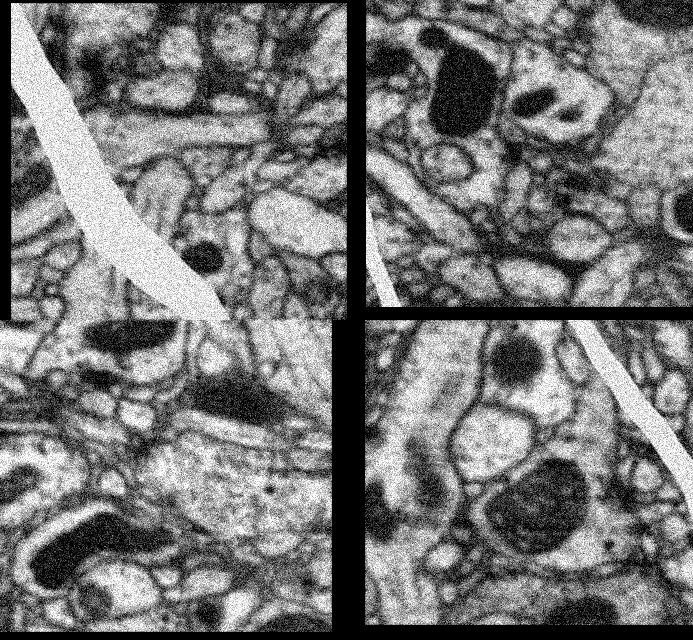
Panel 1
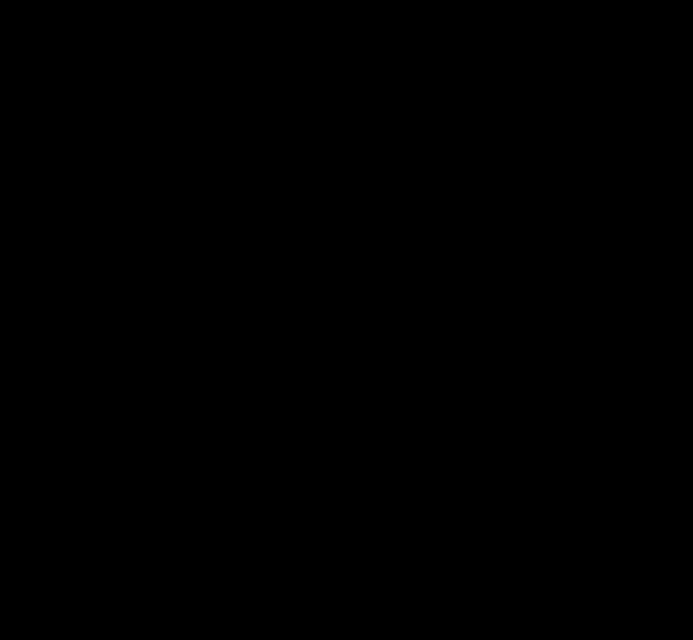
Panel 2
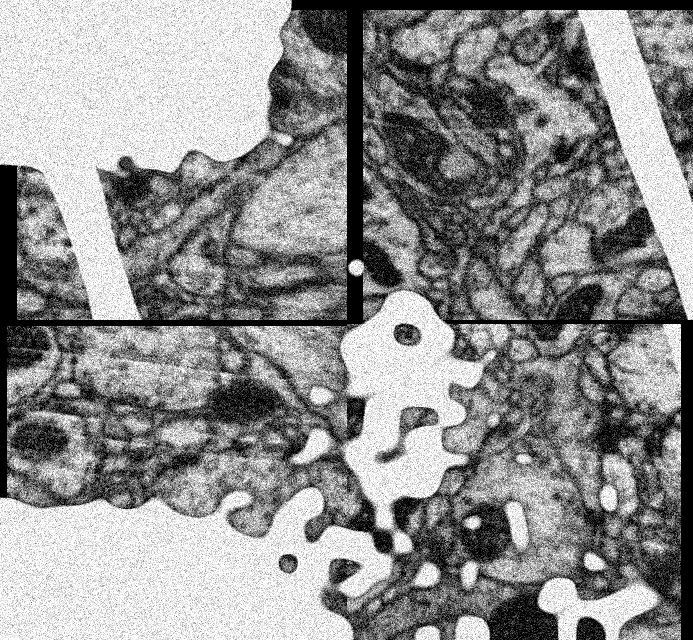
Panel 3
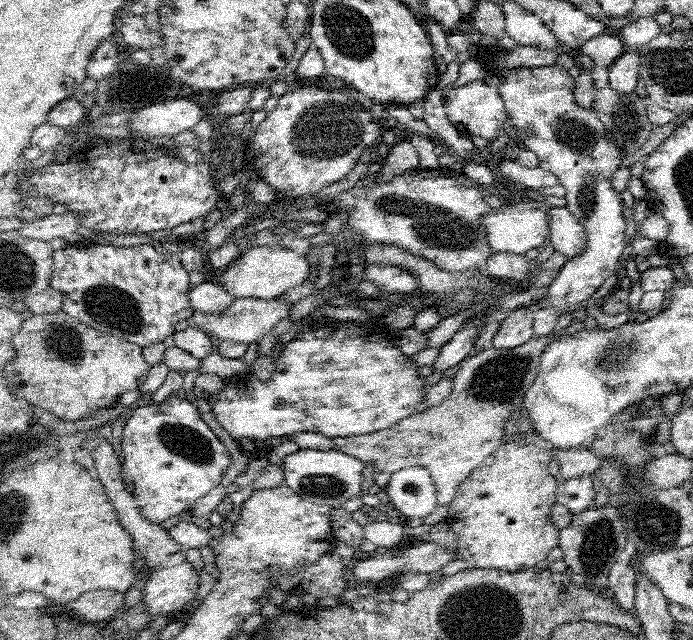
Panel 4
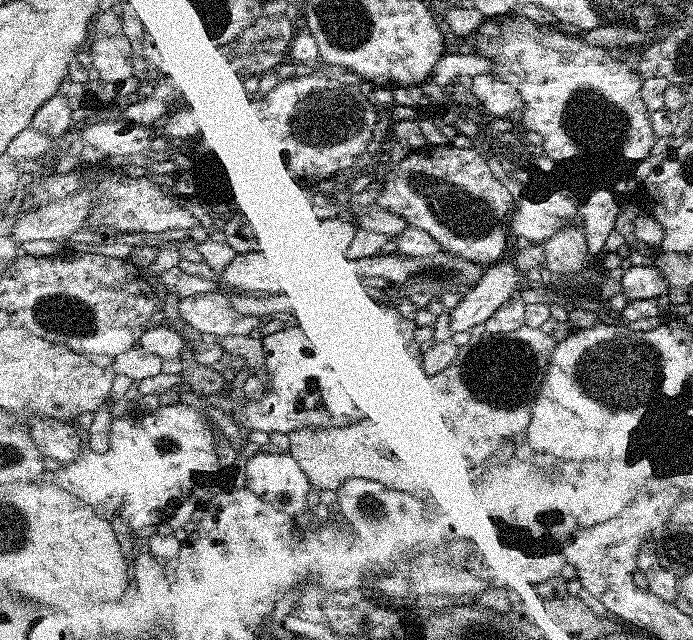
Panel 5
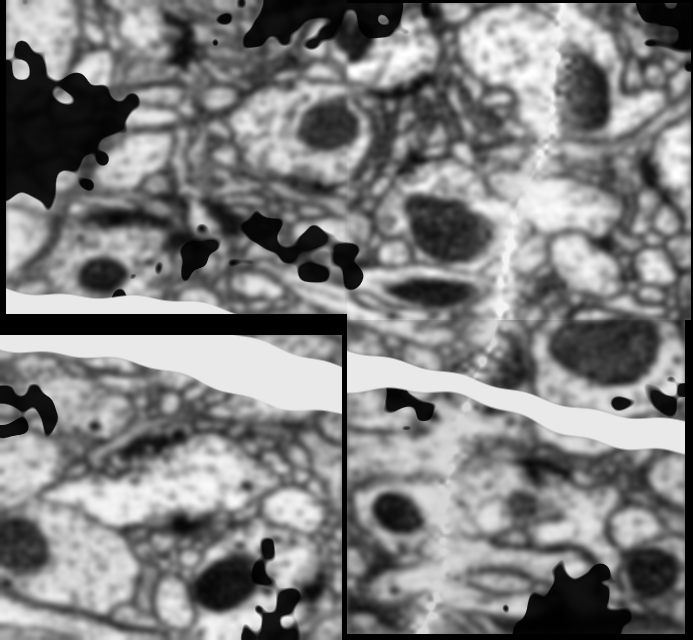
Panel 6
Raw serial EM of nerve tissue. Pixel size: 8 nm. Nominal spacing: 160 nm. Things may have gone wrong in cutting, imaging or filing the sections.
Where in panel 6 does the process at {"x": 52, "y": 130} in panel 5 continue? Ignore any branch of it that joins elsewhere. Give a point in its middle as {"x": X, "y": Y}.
{"x": 95, "y": 72}

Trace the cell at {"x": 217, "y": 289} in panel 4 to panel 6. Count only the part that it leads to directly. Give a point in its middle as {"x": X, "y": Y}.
{"x": 253, "y": 284}

